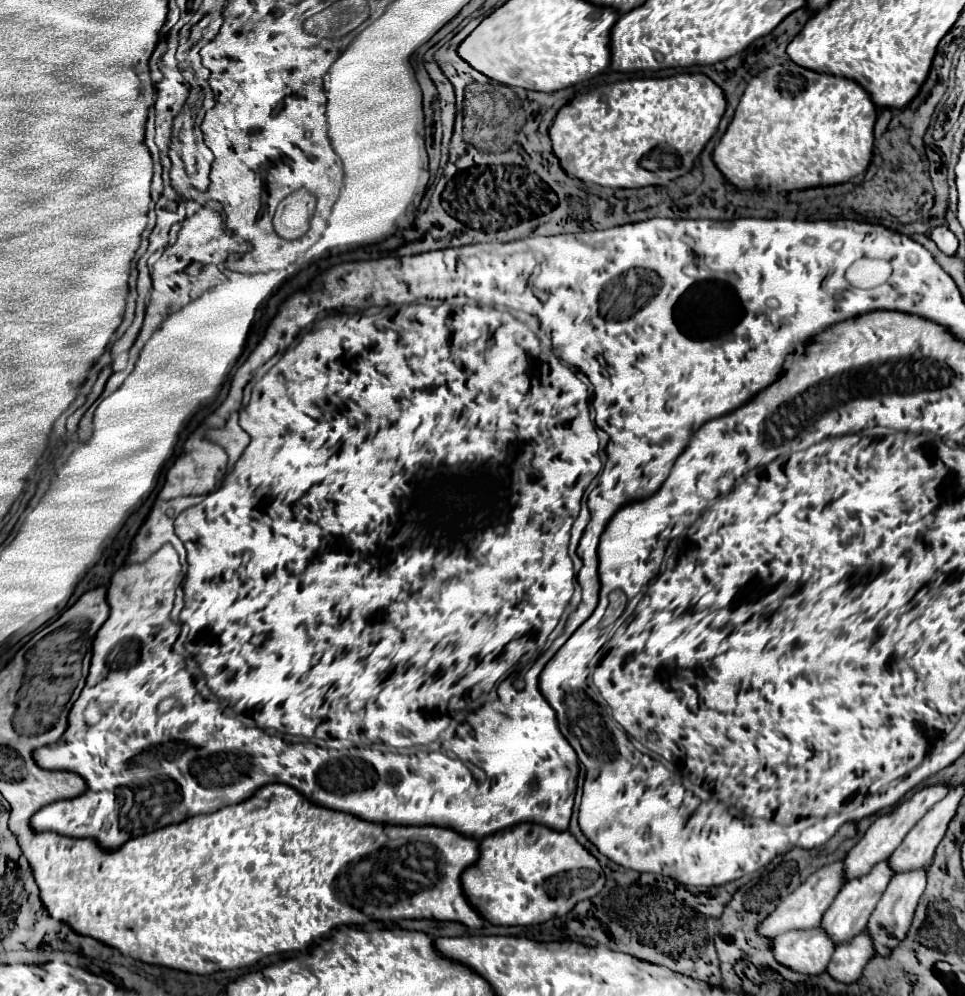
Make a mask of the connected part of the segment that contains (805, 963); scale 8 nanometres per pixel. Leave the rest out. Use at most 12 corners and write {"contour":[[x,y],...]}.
{"contour":[[821,925],[773,939],[777,961],[811,975],[835,943]]}

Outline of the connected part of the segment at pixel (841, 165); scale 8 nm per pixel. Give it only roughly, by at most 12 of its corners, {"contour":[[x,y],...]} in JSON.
{"contour":[[793,61],[747,83],[713,151],[741,189],[845,183],[877,115]]}

